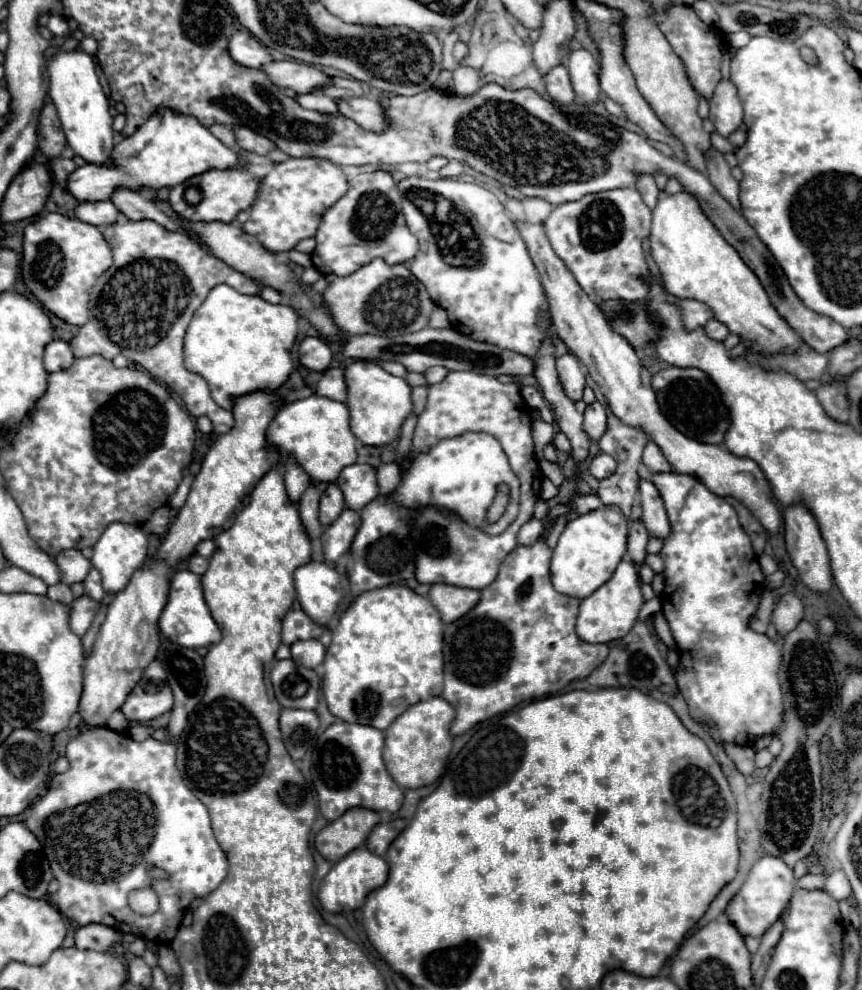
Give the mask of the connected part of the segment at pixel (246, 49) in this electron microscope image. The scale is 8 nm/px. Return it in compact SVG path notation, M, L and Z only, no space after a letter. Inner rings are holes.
M239 30L229 40L229 54L235 62L249 66L249 68L261 68L269 62L273 62L273 56L269 54L269 48L261 44L251 32Z

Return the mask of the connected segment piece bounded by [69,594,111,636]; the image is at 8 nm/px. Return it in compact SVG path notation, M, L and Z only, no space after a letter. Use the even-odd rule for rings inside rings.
M81 594L79 598L75 598L71 604L69 604L69 628L77 634L77 636L83 636L91 624L93 624L93 618L97 614L97 610L101 606L107 606L111 600L103 598L103 602L97 602L93 600L91 596L87 594Z

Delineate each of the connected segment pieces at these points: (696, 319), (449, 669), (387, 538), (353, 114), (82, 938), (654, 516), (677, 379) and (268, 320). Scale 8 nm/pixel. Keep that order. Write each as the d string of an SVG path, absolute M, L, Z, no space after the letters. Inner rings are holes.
M679 300L679 306L683 308L683 326L687 330L693 330L697 326L705 326L713 318L711 308L707 304L703 304L703 302Z
M543 536L531 546L517 546L501 562L497 578L481 590L481 600L477 606L459 620L445 626L445 686L441 696L457 708L457 716L451 724L453 736L467 732L477 722L509 712L521 702L557 694L571 680L587 678L607 658L607 644L587 644L575 634L579 600L559 594L553 588L549 562L551 548Z
M467 432L463 436L441 440L435 448L415 458L413 468L403 476L401 486L393 498L377 496L361 510L361 528L351 544L347 562L347 580L353 596L387 584L407 584L413 580L415 570L415 542L409 536L407 520L419 506L435 504L455 510L463 520L483 528L489 534L503 532L519 510L519 480L507 464L501 444L487 434ZM497 486L509 486L507 512L497 522L487 522L487 510L497 496Z
M353 96L353 98L339 98L337 100L339 112L357 124L363 124L363 128L371 128L373 132L383 132L383 108L379 108L379 102L365 98L365 96Z
M87 924L75 932L75 946L105 952L113 942L117 942L115 928L107 928L103 924Z
M649 478L639 480L639 494L641 494L641 506L643 506L643 524L649 534L657 538L665 538L671 532L667 512L663 506L663 500L659 496L659 490Z
M663 368L653 374L653 388L657 388L657 400L661 412L665 414L675 428L679 428L685 436L695 440L703 440L707 444L721 444L723 436L729 428L729 412L723 404L717 388L711 384L705 372L697 368Z
M217 284L209 296L205 298L205 302L197 308L197 312L193 314L189 328L185 332L185 340L183 340L183 356L185 356L185 368L191 372L201 374L209 388L211 388L211 396L213 400L225 408L231 410L233 398L235 396L243 396L255 390L277 390L281 388L291 370L293 370L293 362L291 362L291 344L297 338L297 312L291 306L275 306L265 302L261 296L247 296L247 294L239 294L237 290L233 290L227 284Z

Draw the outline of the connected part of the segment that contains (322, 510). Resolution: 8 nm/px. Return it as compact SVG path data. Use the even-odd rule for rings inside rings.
M327 484L323 496L321 496L321 504L319 504L319 522L323 528L327 528L331 522L335 522L339 518L339 512L343 512L345 508L345 500L343 494L339 492L339 488L335 484Z

